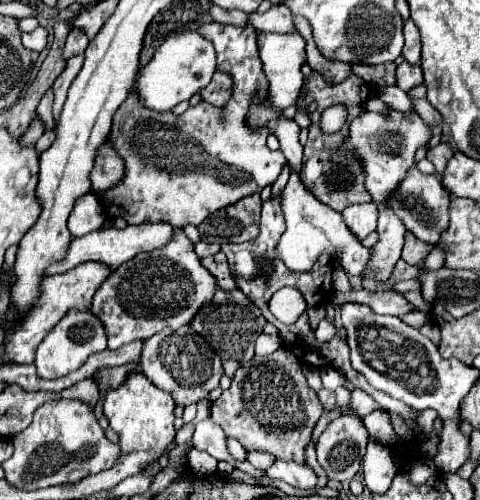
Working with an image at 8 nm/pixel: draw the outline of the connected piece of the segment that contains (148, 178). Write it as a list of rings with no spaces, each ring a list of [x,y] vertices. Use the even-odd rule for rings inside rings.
[[[208,23],[202,25],[200,34],[214,43],[214,49],[218,51],[218,69],[226,71],[234,79],[234,93],[224,109],[216,109],[208,103],[198,103],[180,117],[174,117],[172,113],[154,113],[142,107],[134,97],[134,93],[130,91],[128,99],[114,115],[110,141],[114,143],[116,151],[124,157],[126,177],[118,183],[118,187],[98,197],[106,207],[116,205],[124,209],[126,221],[130,225],[158,223],[158,221],[166,221],[174,227],[200,225],[214,211],[232,205],[234,201],[240,201],[250,193],[260,193],[264,187],[272,185],[278,179],[282,167],[286,165],[286,157],[282,155],[282,151],[270,151],[266,147],[268,131],[266,129],[250,131],[246,125],[246,113],[250,109],[250,101],[256,95],[268,93],[268,81],[262,73],[262,61],[258,57],[256,31],[252,27]]]

